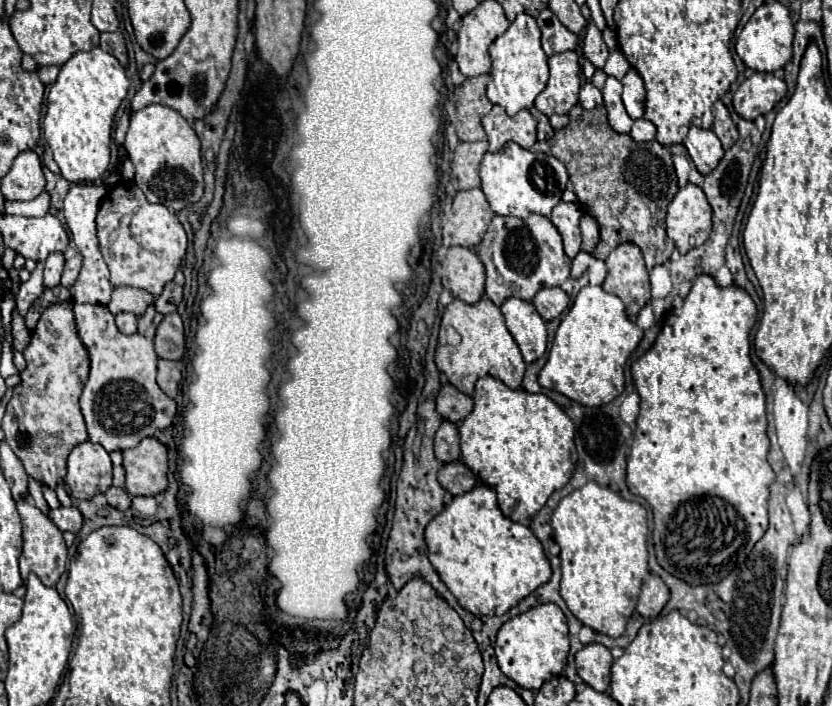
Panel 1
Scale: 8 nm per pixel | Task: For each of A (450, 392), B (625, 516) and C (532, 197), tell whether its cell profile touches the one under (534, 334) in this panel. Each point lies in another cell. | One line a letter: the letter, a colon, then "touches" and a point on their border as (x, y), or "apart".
A: apart
B: apart
C: apart

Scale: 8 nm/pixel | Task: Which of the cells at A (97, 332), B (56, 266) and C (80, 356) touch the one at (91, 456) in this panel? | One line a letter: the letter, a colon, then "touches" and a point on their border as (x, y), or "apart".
A: touches (100, 444)
B: apart
C: touches (67, 458)

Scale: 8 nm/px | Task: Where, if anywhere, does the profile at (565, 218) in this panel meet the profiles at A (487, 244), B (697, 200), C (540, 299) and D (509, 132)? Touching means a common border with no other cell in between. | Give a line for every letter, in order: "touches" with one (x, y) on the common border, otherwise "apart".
A: touches (561, 237)
B: apart
C: apart
D: apart

